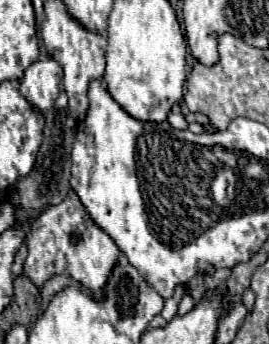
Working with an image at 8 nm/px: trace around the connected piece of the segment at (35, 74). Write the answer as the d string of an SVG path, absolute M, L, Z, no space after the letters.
M39 58L25 70L21 94L41 112L49 110L59 94L63 68L53 58Z

